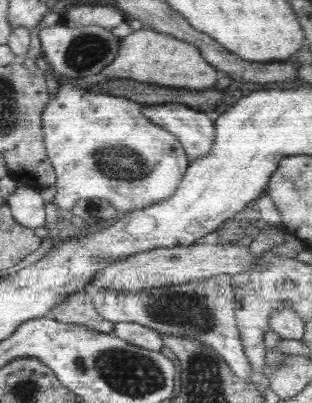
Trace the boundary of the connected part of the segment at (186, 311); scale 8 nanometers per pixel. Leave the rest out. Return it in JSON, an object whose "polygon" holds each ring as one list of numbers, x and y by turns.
{"polygon":[[218,275,197,280,195,284,155,287,146,291,123,292,99,288,99,296,91,302,99,315,111,322,134,322,167,336,192,338,210,346,241,379,251,381,251,365,244,353,236,323,236,300,230,275]]}

